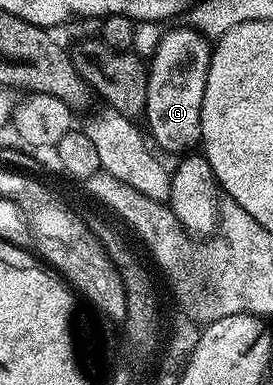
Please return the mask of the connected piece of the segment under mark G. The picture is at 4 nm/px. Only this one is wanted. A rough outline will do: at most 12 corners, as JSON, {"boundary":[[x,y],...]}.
{"boundary":[[163,31],[149,57],[149,139],[185,153],[202,138],[212,44]]}

